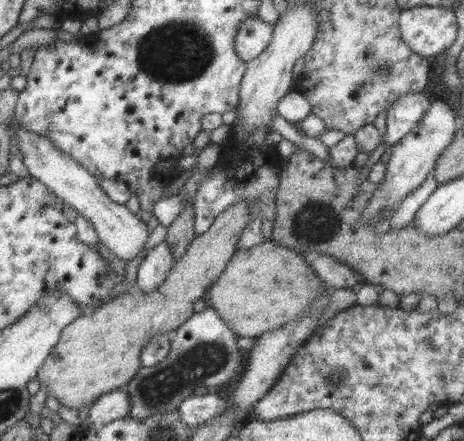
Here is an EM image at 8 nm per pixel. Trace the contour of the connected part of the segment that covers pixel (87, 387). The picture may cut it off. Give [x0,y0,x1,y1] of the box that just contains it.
[35,203,249,411]

